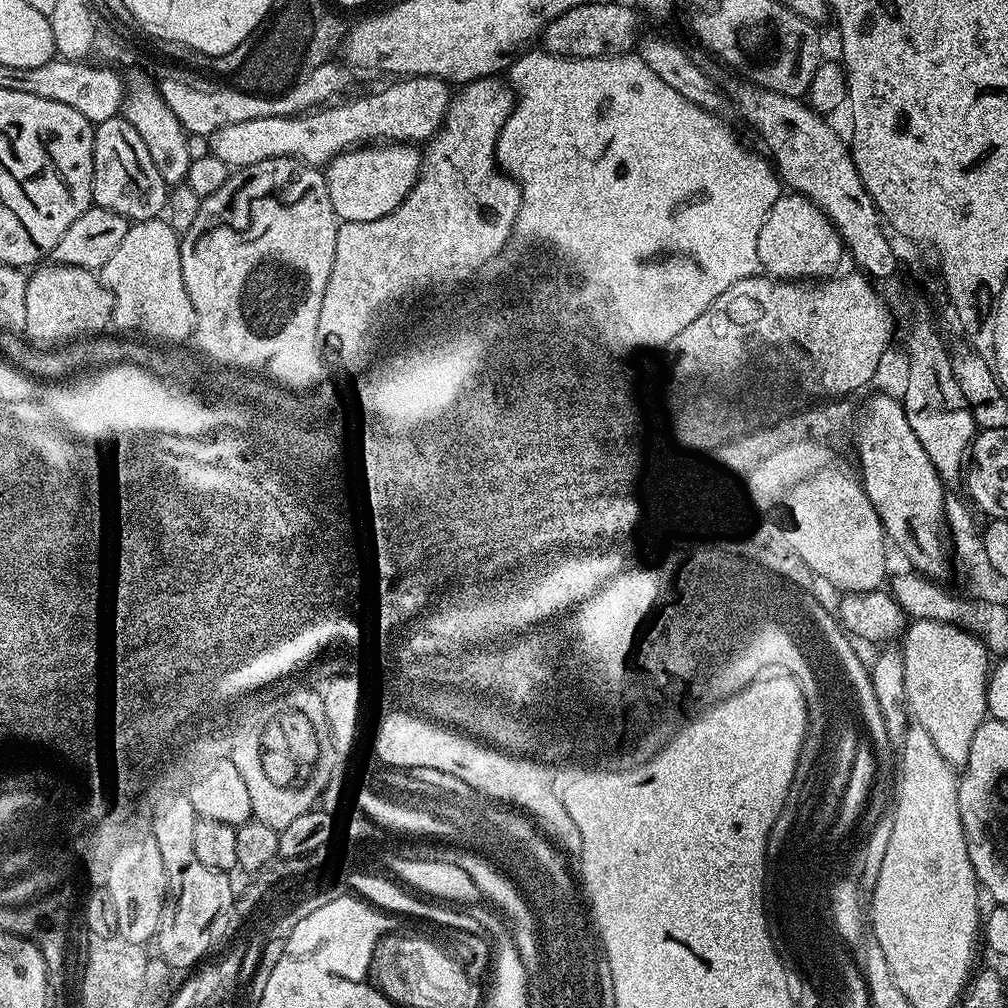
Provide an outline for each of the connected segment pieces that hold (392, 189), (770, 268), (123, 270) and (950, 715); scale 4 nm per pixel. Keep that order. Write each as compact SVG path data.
M380 142L375 146L357 146L329 160L324 181L330 190L330 206L334 206L337 221L374 222L393 212L410 194L420 173L421 159L422 152L419 147L395 142Z
M781 194L774 202L774 206L770 206L770 214L766 214L766 222L762 222L762 230L758 230L760 268L777 280L816 282L821 278L831 277L840 264L840 252L842 256L842 241L836 228L828 221L824 211L811 204L805 196Z
M167 219L141 220L129 227L126 238L122 238L122 246L118 246L110 262L104 264L102 279L114 294L112 324L120 327L121 333L139 334L152 342L169 340L167 343L172 346L179 345L187 336L189 339L195 333L196 311L190 302L190 294L186 294L186 282L182 278L180 242L181 237L168 225Z
M913 619L903 633L905 698L911 719L920 724L930 734L934 746L938 746L938 754L946 758L953 769L963 769L970 758L970 742L974 742L974 734L978 726L982 726L988 716L988 677L990 675L990 653L988 645L980 640L975 631L960 628L956 623Z

